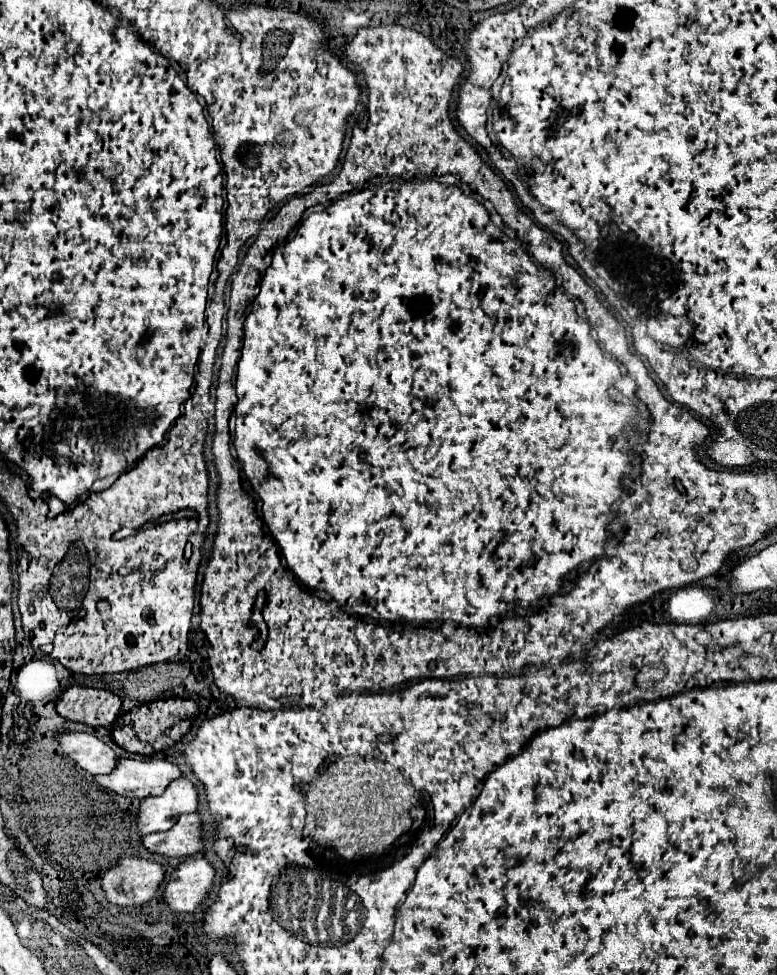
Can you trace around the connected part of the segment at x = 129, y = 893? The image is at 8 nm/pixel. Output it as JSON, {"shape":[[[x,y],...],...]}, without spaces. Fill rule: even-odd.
{"shape":[[[122,858],[100,880],[106,900],[116,906],[142,906],[160,888],[164,868],[144,858]]]}

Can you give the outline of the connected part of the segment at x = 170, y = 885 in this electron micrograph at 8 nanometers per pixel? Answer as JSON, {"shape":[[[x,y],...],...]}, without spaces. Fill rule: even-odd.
{"shape":[[[188,858],[168,878],[160,900],[172,912],[194,912],[214,884],[214,868],[206,858]]]}

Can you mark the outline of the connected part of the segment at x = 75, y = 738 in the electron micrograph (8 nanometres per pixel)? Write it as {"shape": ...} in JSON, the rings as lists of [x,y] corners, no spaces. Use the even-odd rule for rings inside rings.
{"shape":[[[86,732],[56,734],[62,752],[88,774],[110,774],[116,764],[116,754],[108,744]]]}

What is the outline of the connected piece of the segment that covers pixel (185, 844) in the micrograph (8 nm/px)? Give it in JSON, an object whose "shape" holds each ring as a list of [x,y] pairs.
{"shape":[[[182,814],[166,832],[142,836],[142,846],[152,854],[168,858],[192,856],[202,848],[202,826],[198,814]]]}

